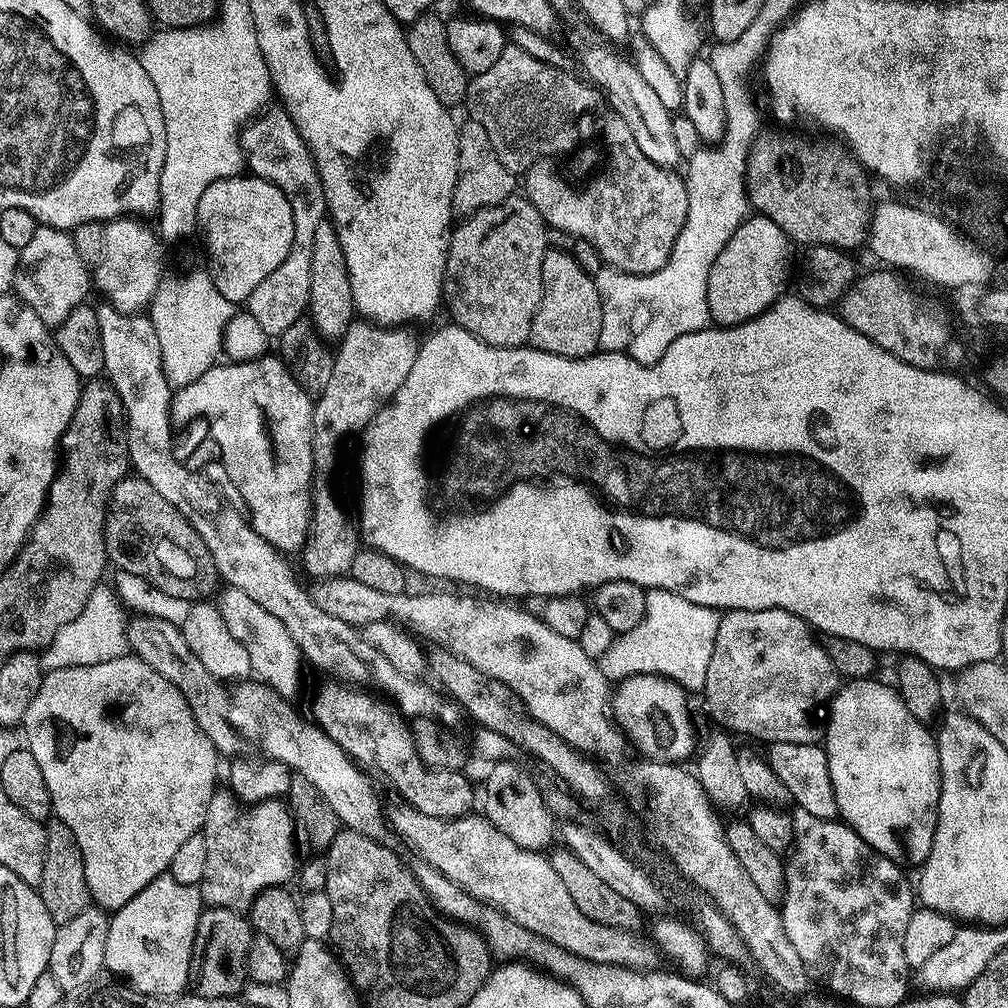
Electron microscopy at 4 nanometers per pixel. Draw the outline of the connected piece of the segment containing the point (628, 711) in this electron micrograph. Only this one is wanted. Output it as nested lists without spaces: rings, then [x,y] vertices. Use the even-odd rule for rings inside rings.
[[[628,676],[625,680],[615,685],[610,696],[610,711],[629,741],[636,743],[640,752],[645,752],[648,758],[653,761],[684,762],[684,759],[691,757],[698,748],[698,736],[692,729],[692,720],[688,717],[688,700],[683,688],[668,681],[662,676]]]

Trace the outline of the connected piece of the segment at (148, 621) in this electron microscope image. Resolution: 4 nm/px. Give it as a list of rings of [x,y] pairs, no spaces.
[[[139,615],[128,621],[128,640],[134,655],[142,662],[146,662],[146,666],[158,670],[158,674],[162,674],[162,678],[166,678],[166,682],[173,684],[178,694],[186,698],[186,706],[190,706],[190,714],[194,714],[194,722],[198,722],[202,734],[210,738],[217,753],[221,757],[238,755],[242,737],[228,717],[229,689],[225,681],[214,678],[214,674],[210,674],[210,670],[206,670],[206,666],[198,662],[194,650],[186,646],[183,631],[168,621]]]

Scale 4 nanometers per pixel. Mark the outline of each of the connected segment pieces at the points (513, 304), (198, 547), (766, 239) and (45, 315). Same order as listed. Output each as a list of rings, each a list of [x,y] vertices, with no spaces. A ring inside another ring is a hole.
[[[520,194],[507,196],[494,206],[486,206],[453,227],[452,241],[448,244],[448,257],[444,271],[443,303],[448,304],[451,319],[459,328],[466,329],[482,342],[495,348],[518,348],[528,344],[534,314],[544,296],[542,262],[548,251],[549,227],[536,207]]]
[[[132,474],[116,483],[116,489],[112,491],[111,503],[108,506],[108,514],[104,522],[104,541],[108,551],[108,559],[117,569],[130,571],[146,582],[152,584],[171,598],[180,598],[189,602],[204,602],[217,595],[222,581],[220,571],[214,566],[214,558],[210,558],[210,550],[206,550],[206,542],[190,526],[190,522],[150,482],[140,479]]]
[[[759,214],[749,215],[738,226],[738,230],[734,230],[734,234],[723,247],[722,253],[718,254],[718,258],[714,260],[713,266],[710,268],[710,275],[707,278],[707,310],[709,319],[717,327],[732,327],[735,324],[745,324],[748,320],[752,320],[755,316],[760,316],[763,312],[772,307],[781,296],[785,295],[787,286],[790,284],[790,276],[788,280],[788,271],[793,271],[794,256],[792,260],[792,251],[794,245],[784,231],[778,226],[774,226],[774,222],[770,222],[770,218]]]
[[[39,226],[34,238],[19,251],[15,295],[29,304],[44,324],[61,324],[74,306],[85,303],[89,299],[88,284],[90,288],[90,268],[79,256],[71,231]]]

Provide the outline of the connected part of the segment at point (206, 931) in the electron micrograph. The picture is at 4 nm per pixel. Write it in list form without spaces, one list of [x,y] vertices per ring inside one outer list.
[[[205,907],[198,918],[198,930],[192,951],[190,988],[202,998],[239,997],[248,978],[248,955],[252,946],[252,921],[235,908]]]

